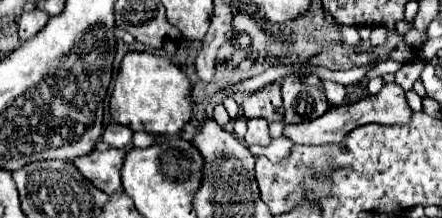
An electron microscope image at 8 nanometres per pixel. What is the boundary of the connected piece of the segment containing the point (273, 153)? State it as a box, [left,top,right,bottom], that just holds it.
[249,137,291,161]

